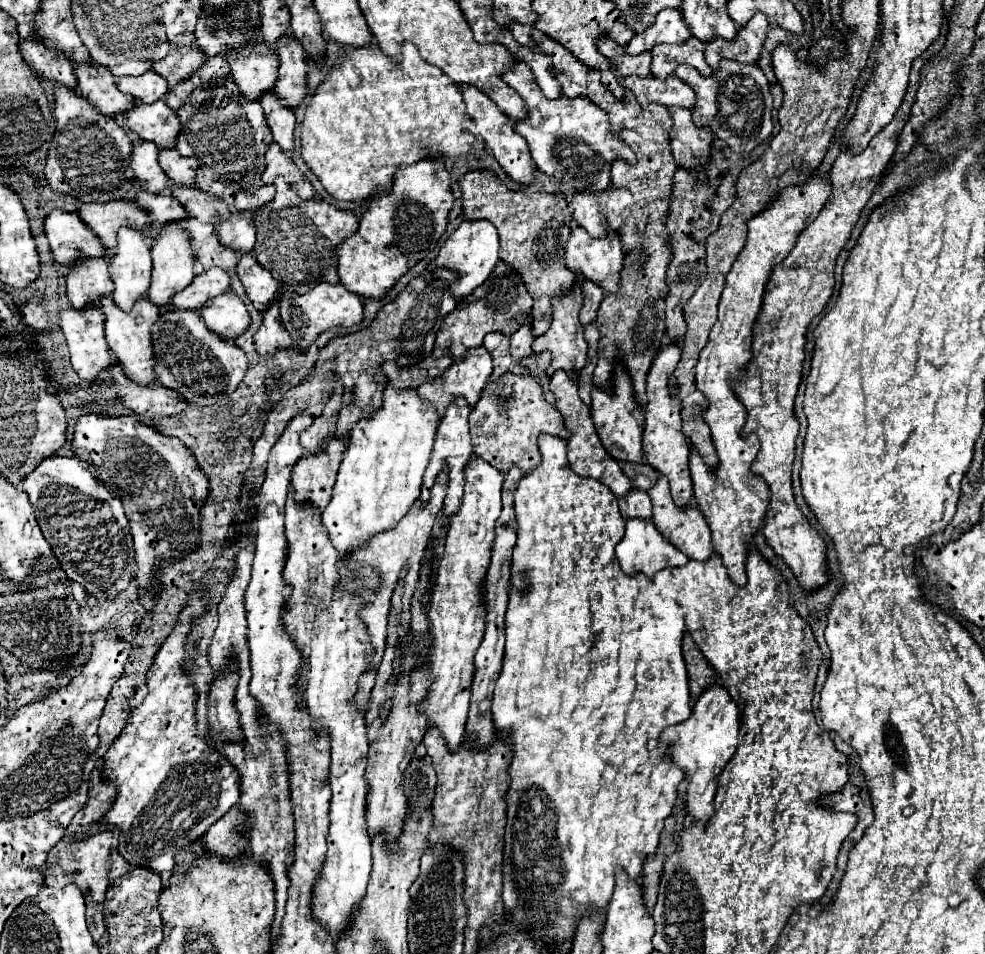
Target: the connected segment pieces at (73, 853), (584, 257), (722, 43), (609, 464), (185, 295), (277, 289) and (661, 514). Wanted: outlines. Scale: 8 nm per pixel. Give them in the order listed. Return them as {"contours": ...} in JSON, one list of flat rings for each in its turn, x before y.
{"contours":[[[100,832,96,836,90,836,82,842,76,840,62,840,58,842,50,852,48,852,48,868,46,868,46,878,44,884,54,888,54,884,66,886,66,884,76,884,86,900,86,918,88,918,88,928,90,932,106,932,104,924,104,914,102,914,102,902,106,898,108,890,108,868,110,868,110,842,112,834,110,832]],[[584,228,572,230,566,246,568,270,582,274,586,280,602,286,604,292,614,294,618,292,622,264,622,244,616,234,608,234,604,240,594,240]],[[758,12,744,28,738,30,734,40,724,40,724,38,714,38,712,42,706,44,706,62,718,70,720,60,736,60,742,64,756,64,766,40,770,24,768,18]],[[558,370,552,380,550,380,550,390,554,392,556,396,556,408,558,412,562,414,564,418,564,426,570,430,570,438,568,438,568,460,570,460,570,466,572,470,578,474,578,476,586,476,586,478,594,478,602,484,606,484,614,496,626,496,630,490,632,490,632,484,628,480,628,476,622,472,620,464,604,450,598,434,596,434,596,428,594,428,594,422,592,422,592,416,590,416,590,408,578,398,578,386,576,386,576,380,564,372,564,370]],[[210,268,196,276,192,284,174,296,174,306,180,310,198,310,214,296,228,292,230,276,222,268]],[[244,254,238,262,238,278,244,284,246,296,254,304,256,310,266,310,272,302,280,300,284,288,272,278,268,270,264,270,252,254]],[[658,476,658,482,656,486,650,490,650,498,652,498,652,504,654,504,654,516,652,516,652,522,654,526,658,528,658,532,670,540,670,544,674,544,676,548,680,548,680,552,684,552,690,560,702,560,706,562,712,554,714,554,714,546,712,546,712,538,710,538,710,528,702,516,700,510,696,510,694,506,686,508,686,510,680,510,672,496,670,496,670,486,668,486,668,480,666,476]]]}

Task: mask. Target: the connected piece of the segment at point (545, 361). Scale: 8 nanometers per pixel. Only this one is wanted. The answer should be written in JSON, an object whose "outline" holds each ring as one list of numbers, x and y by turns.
{"outline":[[546,352,546,354,532,354,532,356,528,356,526,360,522,360,522,366,528,368,530,374,536,376,538,380,542,380,542,378,546,376,546,368,548,368,548,364,550,364,550,356,548,356,548,352]]}

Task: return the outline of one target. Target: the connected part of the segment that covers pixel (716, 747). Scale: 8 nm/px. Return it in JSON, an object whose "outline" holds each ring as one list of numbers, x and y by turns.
{"outline":[[714,684,698,698,698,702,692,708,692,716,686,722,668,726,662,732,662,740,672,744,668,748,670,758,674,760,674,764,678,764,684,770,684,774,688,774,688,778,682,782,686,810,694,820,702,824,714,814,714,796,718,788,716,776,718,772,722,772,722,768,728,764,728,760,734,756,740,744,738,730,740,730,740,714,736,704,732,702,730,694,722,684]]}

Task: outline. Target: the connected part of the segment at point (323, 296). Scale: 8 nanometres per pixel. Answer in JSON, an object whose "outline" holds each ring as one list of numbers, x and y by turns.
{"outline":[[318,282,308,294,304,296,292,296,290,300,280,300,280,318,284,328,288,330,288,334,292,336,292,344,304,354,308,350,308,346,312,346,316,342,316,338,332,328,344,326,350,328,358,322,364,320,364,312,362,312,362,300,358,300,358,296,354,296,352,292,348,292,342,284,326,284,326,282]]}

